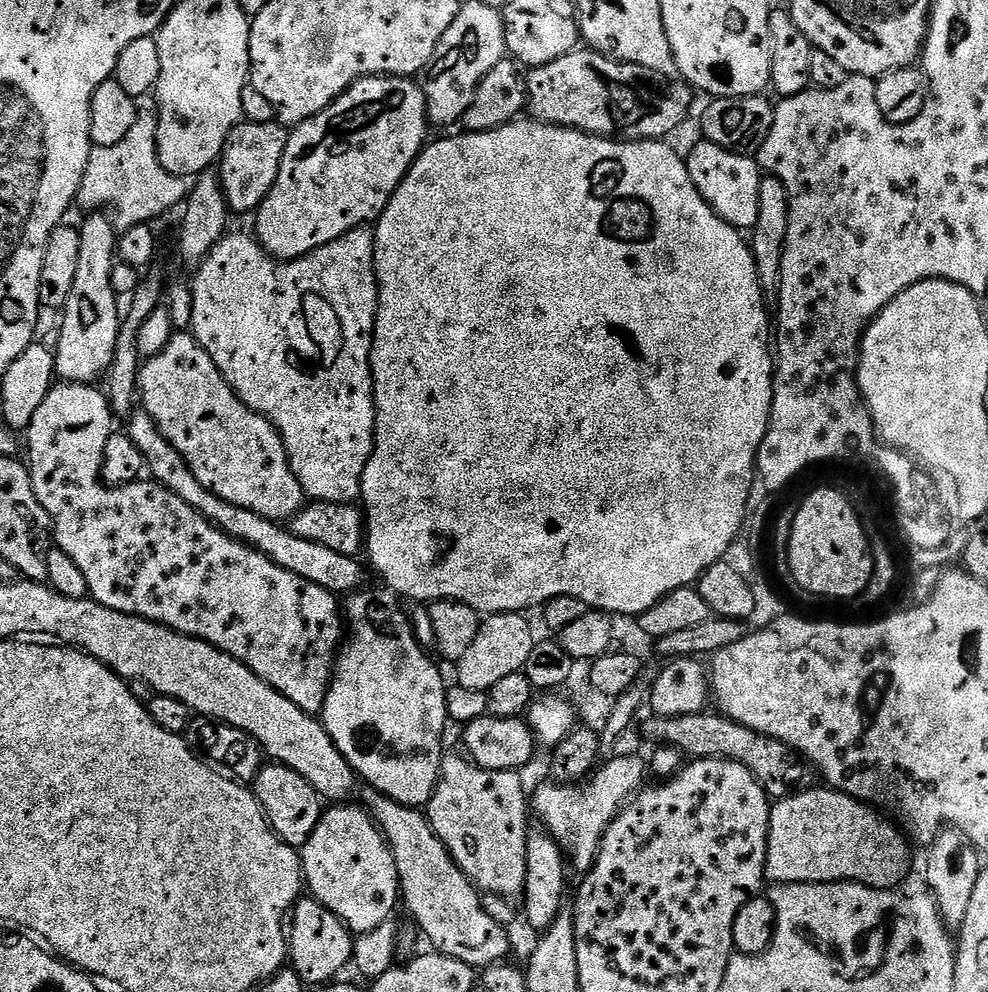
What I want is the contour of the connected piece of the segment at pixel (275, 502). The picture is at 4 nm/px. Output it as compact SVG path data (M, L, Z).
M177 331L156 357L143 361L138 396L143 411L154 418L158 430L162 430L174 450L186 458L186 466L194 470L194 478L198 478L206 490L214 490L218 498L234 502L234 506L242 506L242 510L254 510L254 514L267 520L284 522L300 511L306 497L292 467L288 465L280 431L265 416L250 410L237 398L236 391L228 385L218 366L214 366L210 354L206 354L191 331Z

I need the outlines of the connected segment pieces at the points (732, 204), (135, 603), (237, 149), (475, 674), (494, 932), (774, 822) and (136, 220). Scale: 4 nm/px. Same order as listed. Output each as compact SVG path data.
M699 142L686 152L688 173L698 186L698 194L727 224L741 230L751 230L758 222L758 186L762 169L751 156L739 156L707 142Z
M60 382L48 391L46 402L42 402L42 406L38 406L38 410L34 413L34 418L26 430L26 452L28 448L29 460L27 463L30 465L32 473L32 489L38 502L52 520L51 533L54 537L55 547L70 554L70 558L74 558L78 570L82 570L82 574L86 577L89 597L110 610L118 610L131 616L141 616L144 620L165 624L166 627L180 632L183 636L193 636L199 640L205 640L206 643L213 644L218 650L230 654L235 660L241 660L247 668L254 670L254 674L258 674L258 678L262 678L267 684L274 686L274 690L278 690L278 694L290 698L290 702L294 702L294 706L298 706L302 711L313 714L323 713L328 687L332 684L334 665L338 659L338 649L342 644L342 636L340 640L342 608L336 605L337 597L333 593L322 590L322 586L318 586L314 582L306 582L306 578L298 578L298 574L290 574L290 570L282 570L274 562L270 562L270 558L266 558L266 554L254 550L248 544L243 544L241 540L230 538L222 529L214 527L206 517L198 514L198 510L194 510L194 506L182 502L182 498L178 498L178 494L166 490L151 479L141 478L134 484L127 484L121 488L109 488L104 483L100 471L104 461L106 442L112 437L114 431L112 423L114 423L112 405L109 404L107 395L101 389L99 392L92 384Z
M241 122L233 128L224 143L224 151L218 161L218 175L224 197L233 213L248 212L259 208L260 203L270 194L278 178L282 154L286 150L289 129L279 122L250 124Z
M498 612L481 619L474 642L470 642L466 654L462 654L455 665L458 683L466 686L466 690L487 692L494 682L499 682L509 674L524 671L526 658L530 658L530 650L538 643L537 637L532 637L532 624L528 618L519 612Z
M365 787L363 791L363 807L376 821L376 825L380 827L380 833L386 837L388 844L392 847L400 879L403 907L404 904L408 907L408 912L416 919L417 926L428 935L428 940L432 943L431 947L445 956L458 958L477 970L483 970L490 964L501 963L507 957L504 955L508 952L508 932L500 925L503 923L497 917L489 914L487 907L482 903L482 896L476 885L452 861L452 855L448 852L447 846L437 838L436 832L428 822L427 815L423 811L409 808L406 804L394 802L389 796L383 796L374 788Z
M816 786L807 792L799 792L797 796L787 796L784 800L775 801L771 809L772 817L768 823L768 857L764 870L767 879L776 880L772 882L777 885L851 882L864 884L868 888L895 888L909 875L910 844L902 835L901 829L885 819L879 811L843 792Z
M141 111L122 142L114 146L93 147L80 192L76 195L76 204L84 207L85 213L96 214L107 210L117 229L123 230L139 224L152 224L175 204L176 207L183 205L190 188L185 177L170 174L158 159L156 118L155 111Z

